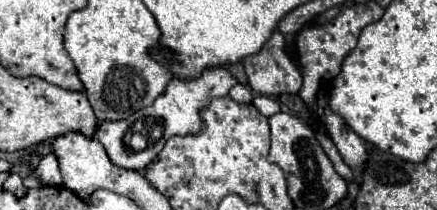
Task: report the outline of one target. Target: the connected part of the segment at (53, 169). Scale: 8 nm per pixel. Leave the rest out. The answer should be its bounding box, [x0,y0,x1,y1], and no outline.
[33,153,61,185]

